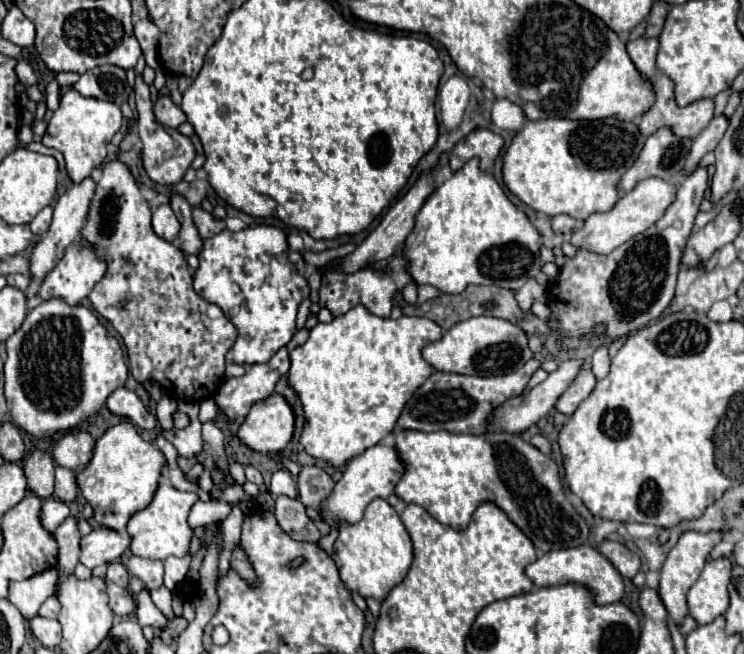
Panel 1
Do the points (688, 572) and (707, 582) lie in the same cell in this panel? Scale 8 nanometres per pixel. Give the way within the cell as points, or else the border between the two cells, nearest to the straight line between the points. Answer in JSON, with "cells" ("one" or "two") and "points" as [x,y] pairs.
{"cells":"two","points":[[689,614],[688,591],[698,580],[709,558]]}

